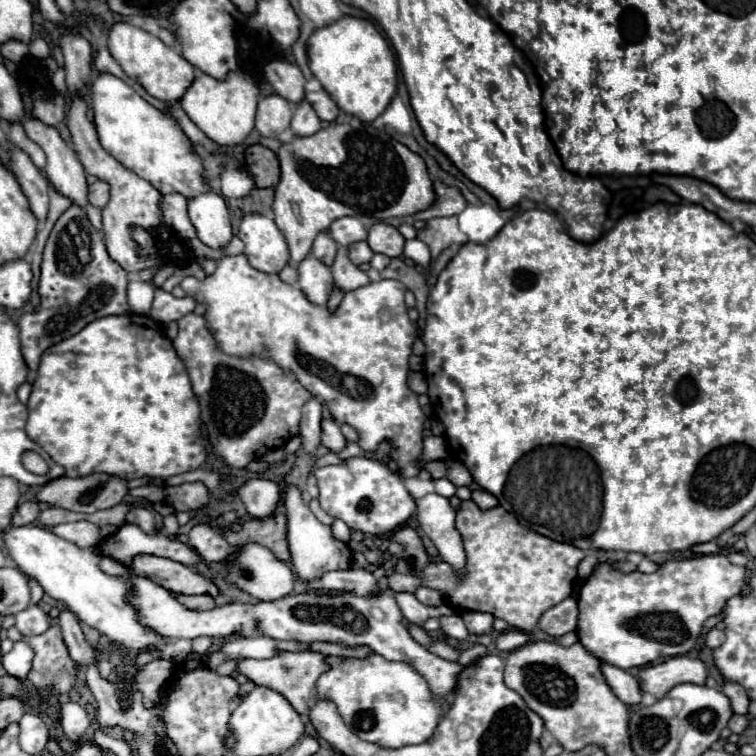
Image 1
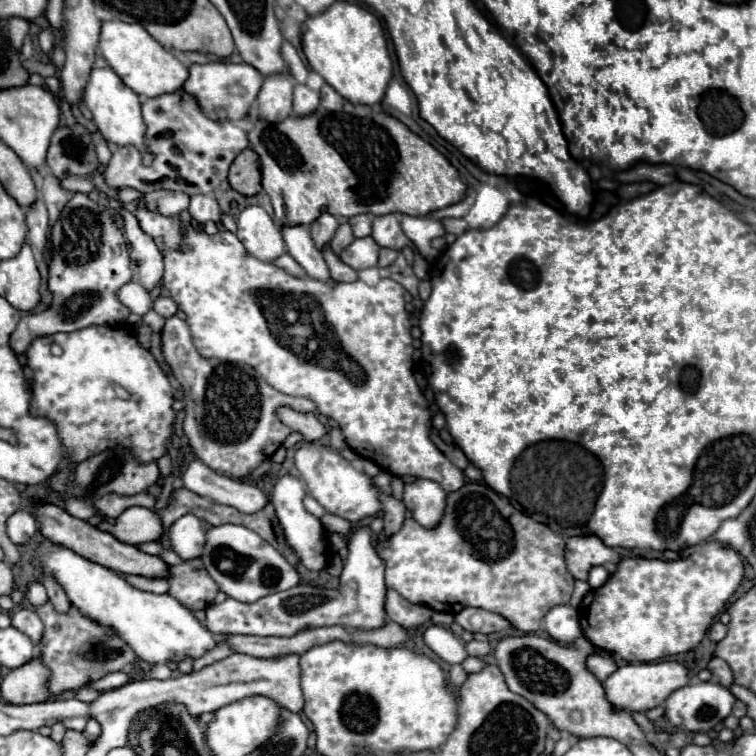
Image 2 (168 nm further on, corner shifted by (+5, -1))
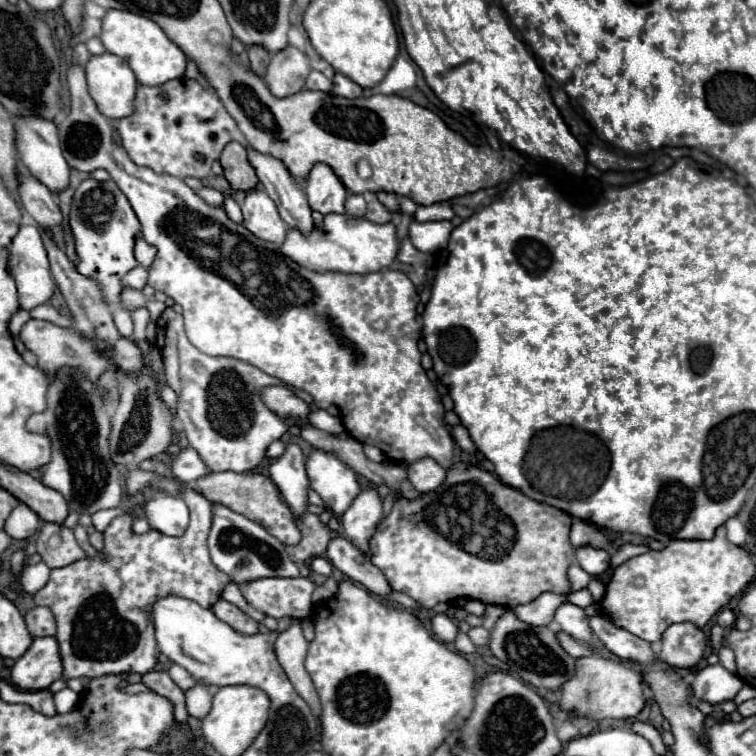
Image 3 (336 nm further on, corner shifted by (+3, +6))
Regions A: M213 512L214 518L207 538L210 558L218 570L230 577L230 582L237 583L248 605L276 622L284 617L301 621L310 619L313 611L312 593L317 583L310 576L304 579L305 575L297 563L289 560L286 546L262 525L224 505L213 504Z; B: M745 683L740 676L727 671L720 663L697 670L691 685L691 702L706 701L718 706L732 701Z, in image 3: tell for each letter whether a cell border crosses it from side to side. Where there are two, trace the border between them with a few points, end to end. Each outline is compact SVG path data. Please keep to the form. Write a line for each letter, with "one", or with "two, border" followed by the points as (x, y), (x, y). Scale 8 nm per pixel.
A: two, border (303, 574), (295, 577), (268, 576), (242, 582), (238, 585)
B: one

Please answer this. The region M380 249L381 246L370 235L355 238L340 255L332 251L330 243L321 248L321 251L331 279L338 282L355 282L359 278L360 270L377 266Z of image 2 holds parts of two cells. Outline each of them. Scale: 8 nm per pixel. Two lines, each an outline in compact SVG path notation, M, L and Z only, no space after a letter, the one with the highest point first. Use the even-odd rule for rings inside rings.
M372 235L363 238L355 238L352 244L349 244L340 252L341 262L350 266L356 273L365 268L377 266L381 246L375 242Z
M330 243L321 248L321 251L328 266L331 279L338 282L355 282L355 280L358 280L358 273L350 266L347 266L347 264L341 262L339 255L332 251Z

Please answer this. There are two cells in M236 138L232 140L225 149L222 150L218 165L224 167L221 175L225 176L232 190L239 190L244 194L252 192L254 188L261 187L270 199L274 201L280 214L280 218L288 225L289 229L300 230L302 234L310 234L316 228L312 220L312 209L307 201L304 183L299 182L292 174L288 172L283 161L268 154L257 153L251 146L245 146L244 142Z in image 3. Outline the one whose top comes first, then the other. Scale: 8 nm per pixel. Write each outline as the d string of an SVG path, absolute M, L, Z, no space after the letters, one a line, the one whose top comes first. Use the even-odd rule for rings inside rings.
M236 138L222 150L218 165L224 167L221 175L225 176L232 190L239 190L244 194L260 187L256 171L248 159L247 146Z
M247 146L248 159L250 164L256 171L260 187L265 190L270 199L274 201L280 214L280 218L288 225L289 229L300 230L302 234L310 234L316 228L314 220L312 220L312 209L307 201L304 183L299 182L292 174L288 172L283 161L274 157L269 157L268 154L257 153L252 150L251 146Z

